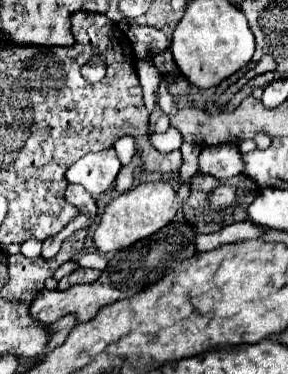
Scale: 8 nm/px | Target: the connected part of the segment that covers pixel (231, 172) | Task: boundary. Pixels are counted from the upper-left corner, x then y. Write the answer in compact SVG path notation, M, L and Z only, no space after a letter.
M231 145L203 147L199 155L199 171L215 179L235 177L243 173L243 155L237 147L231 147Z

